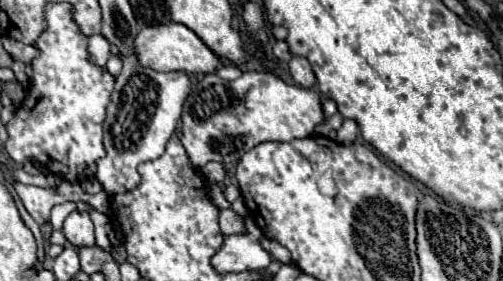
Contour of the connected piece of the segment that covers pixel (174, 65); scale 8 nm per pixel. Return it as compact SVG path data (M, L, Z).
M169 22L169 24L161 24L161 26L147 26L143 28L135 42L133 42L133 56L137 58L137 62L145 68L153 68L159 72L169 72L169 70L181 70L187 74L209 74L217 68L219 58L207 48L207 44L187 26L177 24L177 22Z

